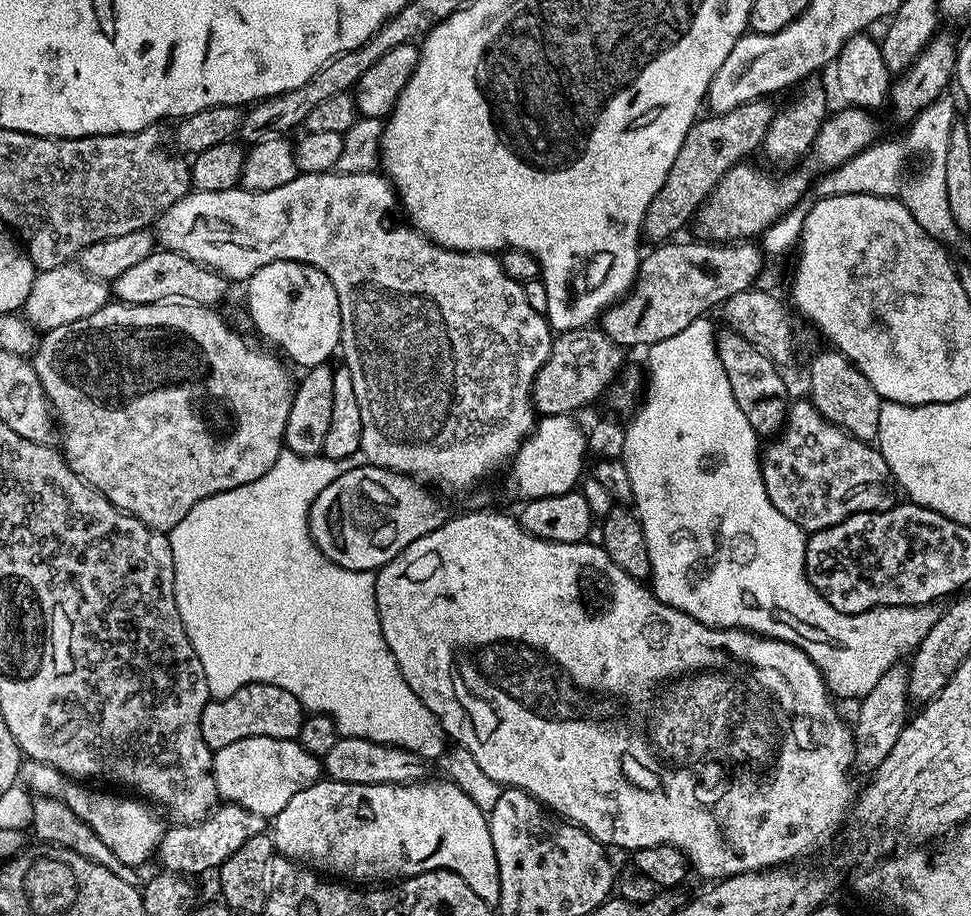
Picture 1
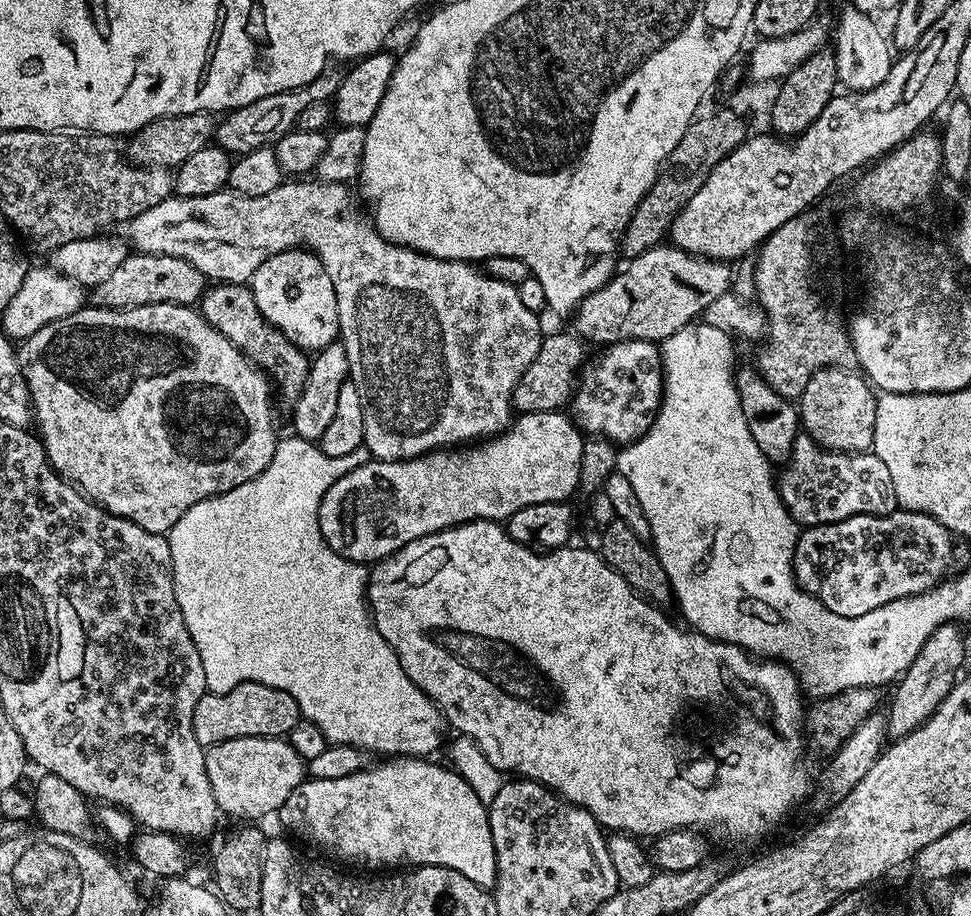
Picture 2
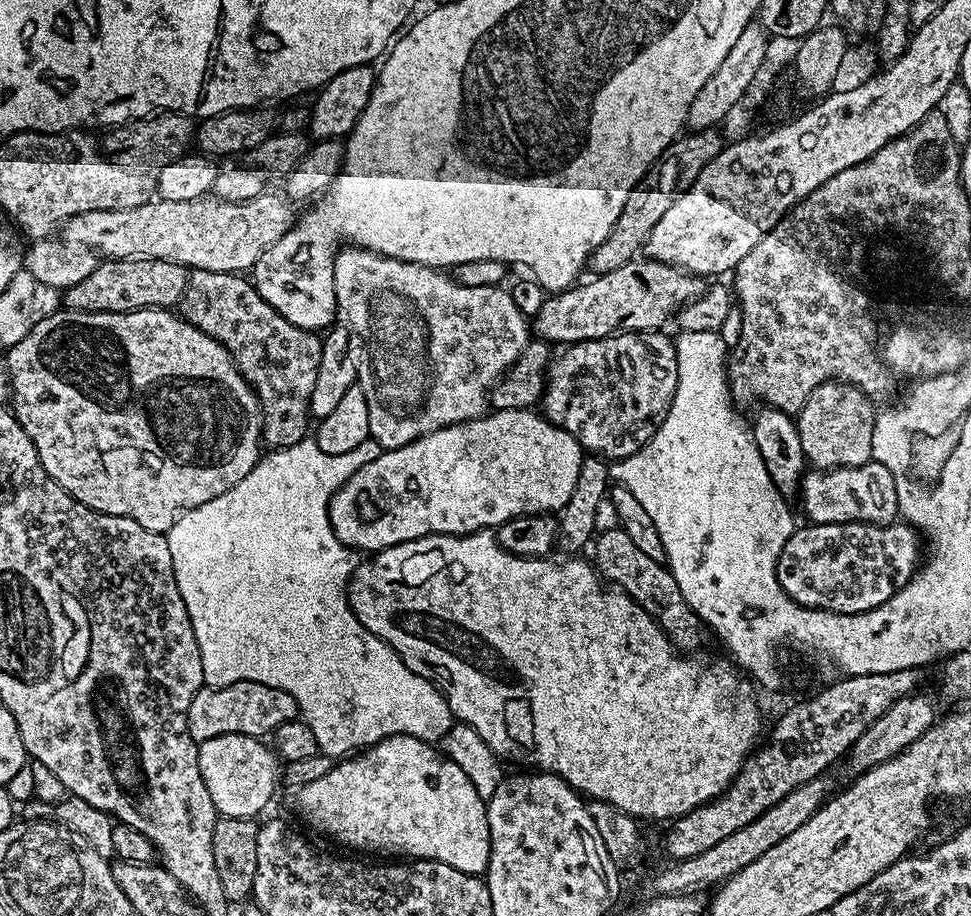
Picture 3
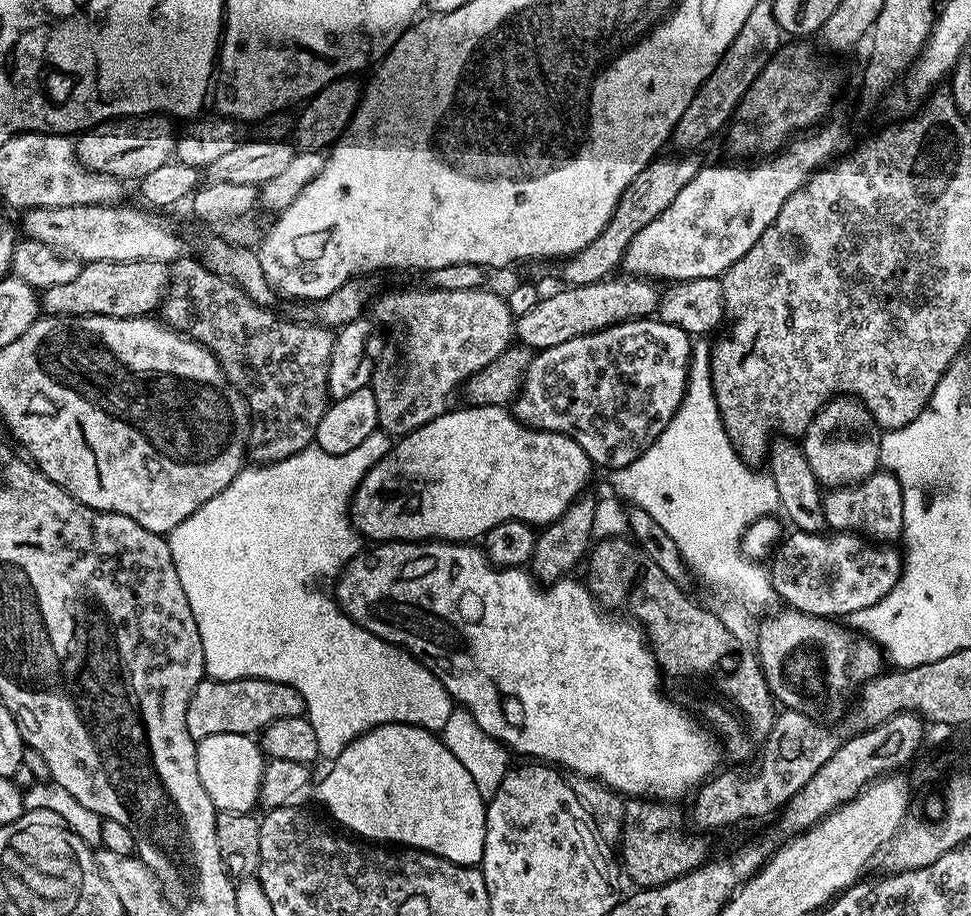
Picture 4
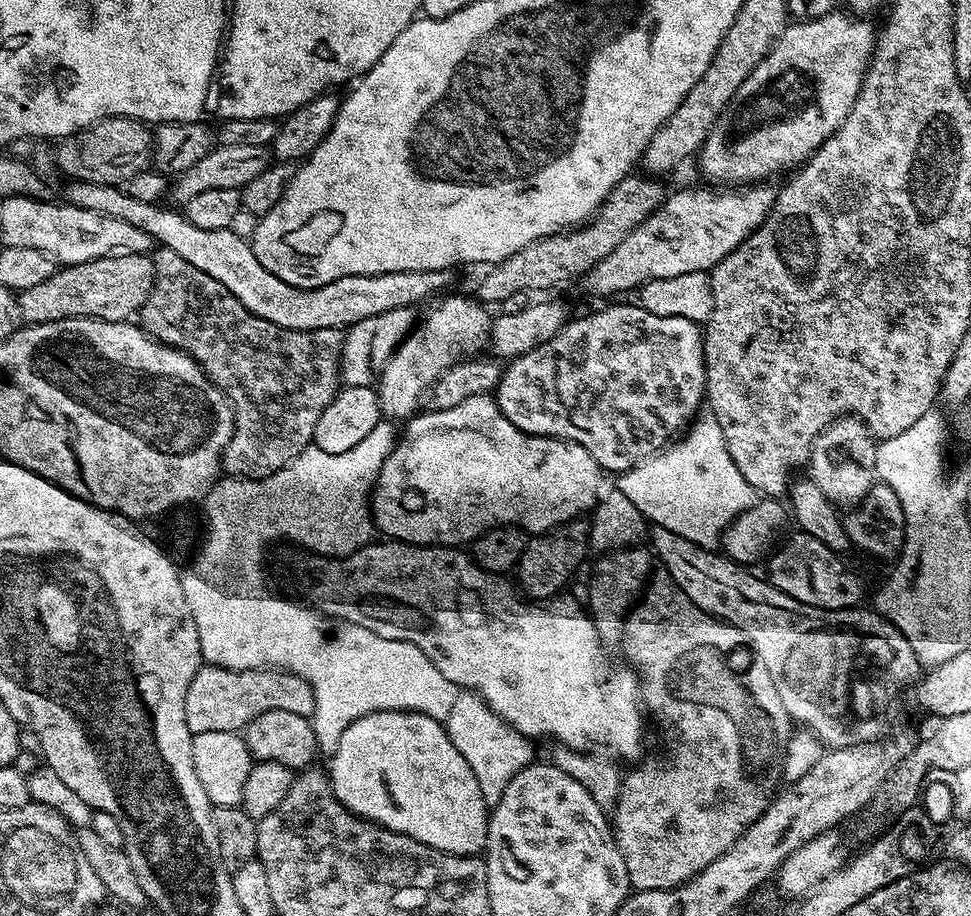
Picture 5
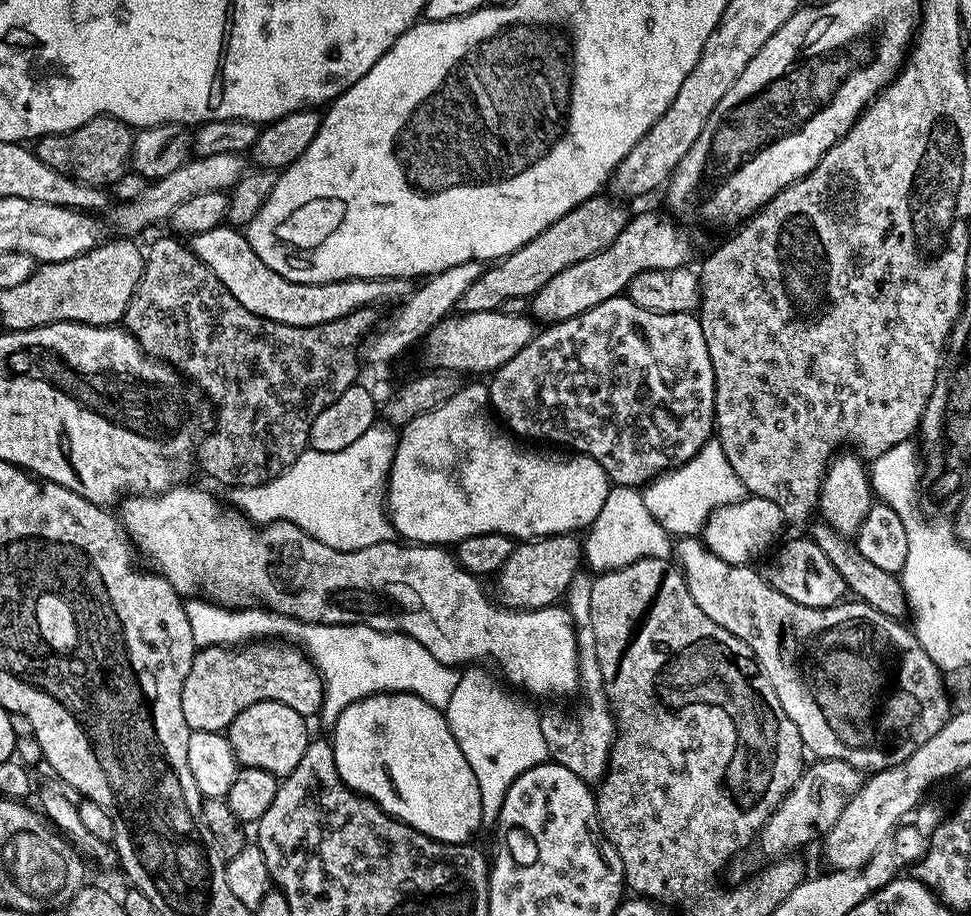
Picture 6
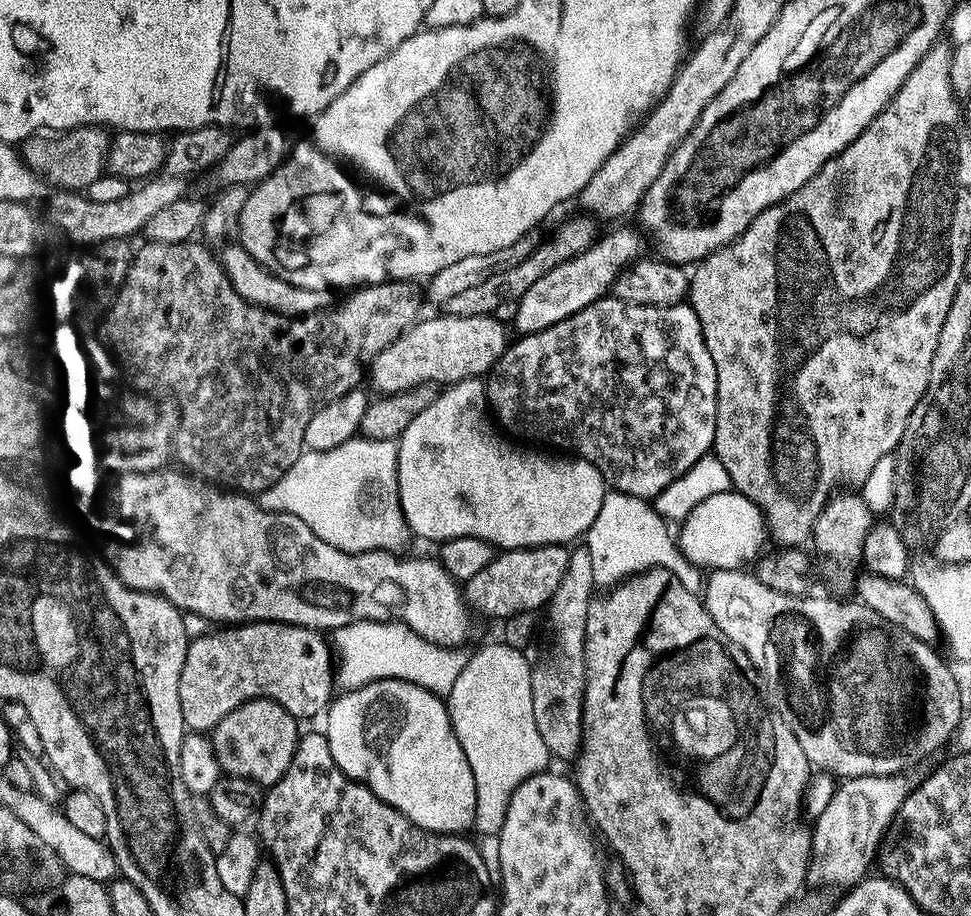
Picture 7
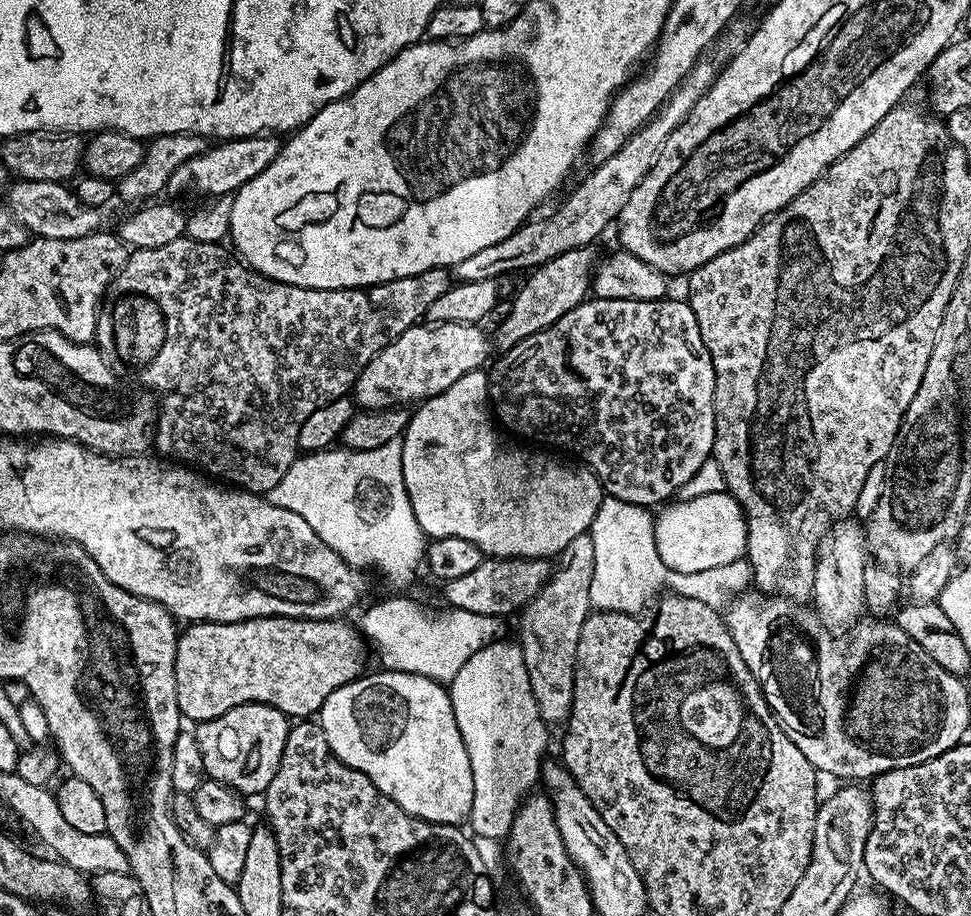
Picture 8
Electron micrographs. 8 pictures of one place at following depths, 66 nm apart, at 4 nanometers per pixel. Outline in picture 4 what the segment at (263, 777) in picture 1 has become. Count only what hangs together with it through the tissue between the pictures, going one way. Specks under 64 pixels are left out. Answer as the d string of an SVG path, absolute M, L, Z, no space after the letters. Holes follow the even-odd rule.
M210 734L196 746L198 778L217 812L252 812L257 807L266 757L251 735Z

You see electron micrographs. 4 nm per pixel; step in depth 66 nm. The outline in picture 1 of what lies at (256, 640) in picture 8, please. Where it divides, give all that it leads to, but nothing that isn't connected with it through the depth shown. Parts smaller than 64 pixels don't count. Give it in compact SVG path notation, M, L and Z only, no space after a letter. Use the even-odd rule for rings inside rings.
M247 684L221 700L209 699L202 710L202 738L213 750L230 746L230 742L238 742L242 738L261 736L294 740L299 737L305 715L306 709L294 694L290 694L290 690L282 690L282 686L273 684Z

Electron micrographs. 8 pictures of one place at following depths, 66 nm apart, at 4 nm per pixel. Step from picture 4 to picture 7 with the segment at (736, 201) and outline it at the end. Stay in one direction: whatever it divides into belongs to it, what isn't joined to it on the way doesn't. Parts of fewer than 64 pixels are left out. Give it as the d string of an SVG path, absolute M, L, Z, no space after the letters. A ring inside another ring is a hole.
M616 228L609 236L601 235L582 254L554 266L554 270L549 270L547 274L542 274L542 278L538 278L538 282L534 282L534 286L530 286L530 290L526 290L526 294L522 294L518 300L518 314L514 321L517 333L529 336L541 332L578 314L578 310L590 306L595 300L605 299L623 268L645 255L645 237L633 228Z

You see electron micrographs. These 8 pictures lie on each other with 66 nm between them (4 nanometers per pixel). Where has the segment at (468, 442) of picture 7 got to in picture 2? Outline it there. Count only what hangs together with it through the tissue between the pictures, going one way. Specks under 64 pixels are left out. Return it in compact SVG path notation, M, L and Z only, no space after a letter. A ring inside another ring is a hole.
M563 411L521 412L514 423L497 436L487 437L471 446L427 452L425 456L415 456L412 460L369 459L368 463L338 478L338 482L326 490L320 503L322 538L330 550L342 558L372 566L402 546L444 528L456 528L472 520L504 522L522 510L522 506L568 500L571 492L575 493L580 487L584 441L580 429Z

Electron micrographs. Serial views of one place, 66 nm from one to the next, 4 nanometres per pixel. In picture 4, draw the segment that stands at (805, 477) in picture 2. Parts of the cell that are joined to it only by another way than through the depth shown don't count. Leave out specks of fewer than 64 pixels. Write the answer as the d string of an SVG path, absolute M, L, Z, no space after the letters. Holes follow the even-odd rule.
M877 470L856 484L833 487L823 493L822 499L824 521L837 533L857 533L873 542L896 542L903 537L902 486L887 470Z

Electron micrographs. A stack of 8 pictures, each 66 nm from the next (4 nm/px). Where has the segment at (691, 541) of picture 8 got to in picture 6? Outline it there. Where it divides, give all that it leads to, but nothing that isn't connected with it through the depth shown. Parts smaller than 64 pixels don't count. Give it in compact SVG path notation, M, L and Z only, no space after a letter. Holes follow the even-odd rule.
M748 494L737 504L727 504L714 510L704 523L702 539L708 551L718 554L718 558L731 564L751 565L756 562L752 560L758 559L769 547L768 552L781 539L780 527L785 527L785 524L782 510L774 506L774 502Z

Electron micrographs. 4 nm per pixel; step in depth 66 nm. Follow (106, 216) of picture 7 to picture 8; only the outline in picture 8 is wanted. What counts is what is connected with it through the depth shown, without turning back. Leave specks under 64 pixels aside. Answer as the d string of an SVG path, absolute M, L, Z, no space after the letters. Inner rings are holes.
M17 179L7 185L8 208L22 222L26 231L33 237L46 238L86 238L91 232L99 232L105 227L101 209L86 206L78 202L75 191L64 182L34 182L33 180Z

